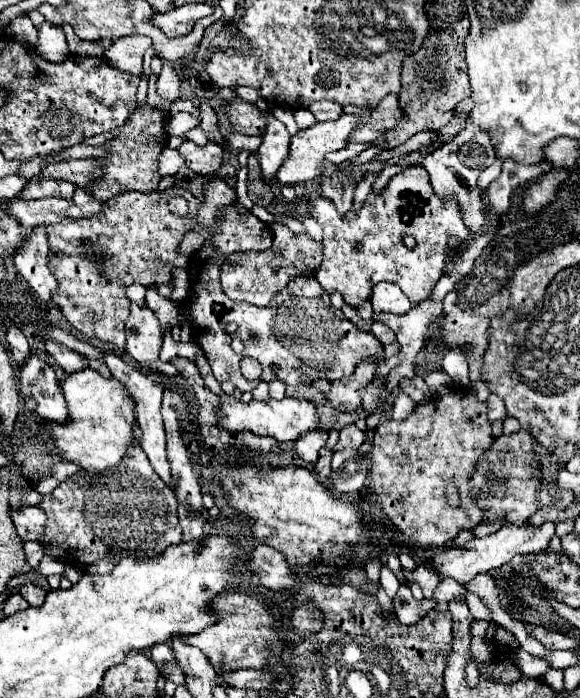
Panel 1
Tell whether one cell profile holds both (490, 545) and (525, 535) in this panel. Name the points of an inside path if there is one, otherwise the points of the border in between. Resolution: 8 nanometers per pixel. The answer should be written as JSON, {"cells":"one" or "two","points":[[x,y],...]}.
{"cells":"one","points":[[508,545]]}

